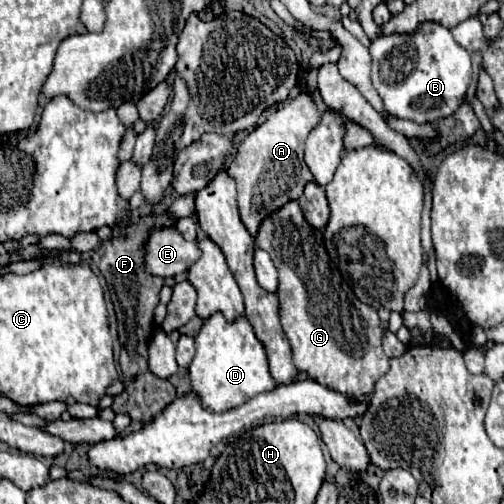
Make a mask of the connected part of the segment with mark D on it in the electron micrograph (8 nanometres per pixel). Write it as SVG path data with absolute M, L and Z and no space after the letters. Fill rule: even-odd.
M221 313L209 317L195 337L195 359L189 365L191 391L201 399L207 411L223 413L241 403L249 401L253 395L275 389L275 381L269 375L267 357L261 341L253 335L253 329L245 317L227 323Z

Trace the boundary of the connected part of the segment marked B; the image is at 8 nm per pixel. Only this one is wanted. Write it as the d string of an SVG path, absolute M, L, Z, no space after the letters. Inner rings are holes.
M423 23L411 35L385 35L371 41L371 81L393 117L409 119L419 125L453 115L471 83L471 57L455 43L449 29L439 23Z

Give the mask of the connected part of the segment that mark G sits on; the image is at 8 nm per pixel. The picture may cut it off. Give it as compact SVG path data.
M289 201L279 211L269 215L255 237L259 249L267 251L279 273L279 315L283 331L293 349L293 363L299 371L305 371L311 379L347 393L351 397L371 395L379 377L383 377L389 369L389 357L383 351L383 335L385 329L379 323L379 315L373 307L361 303L351 287L343 281L335 263L329 259L323 231L309 227L305 217L301 215L301 207L297 201Z

